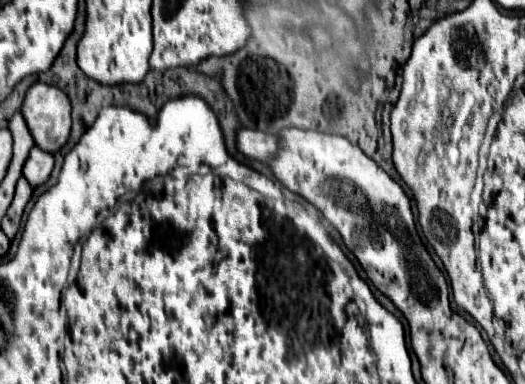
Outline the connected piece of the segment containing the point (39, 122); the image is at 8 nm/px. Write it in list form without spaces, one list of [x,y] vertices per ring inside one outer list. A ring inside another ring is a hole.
[[[42,82],[30,86],[24,96],[20,112],[22,112],[22,118],[26,120],[26,126],[30,128],[30,136],[34,140],[34,146],[38,146],[40,150],[50,152],[50,154],[58,152],[70,136],[70,126],[72,126],[70,110],[72,110],[70,100],[60,88],[50,86],[50,84],[42,84]]]

